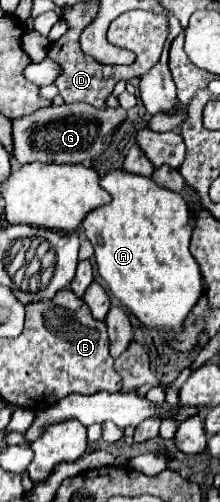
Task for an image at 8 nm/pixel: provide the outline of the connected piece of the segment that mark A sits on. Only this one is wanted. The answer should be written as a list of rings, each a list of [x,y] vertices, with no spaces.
[[[124,170],[108,172],[100,186],[112,196],[108,206],[100,206],[92,210],[88,218],[84,218],[84,234],[94,246],[94,256],[98,262],[98,274],[108,284],[108,290],[116,300],[120,300],[146,328],[156,328],[164,334],[180,334],[184,330],[184,322],[198,298],[204,294],[204,282],[200,274],[200,264],[192,258],[188,250],[192,224],[190,210],[184,198],[178,192],[170,192],[160,188],[156,182],[144,176],[136,176]]]

